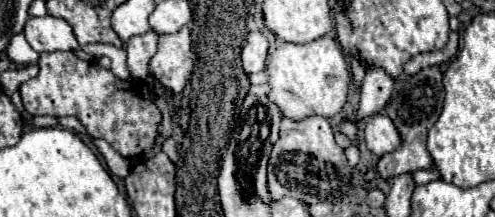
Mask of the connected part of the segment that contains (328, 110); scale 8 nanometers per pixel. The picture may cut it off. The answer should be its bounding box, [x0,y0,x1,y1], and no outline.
[268,37,350,121]

